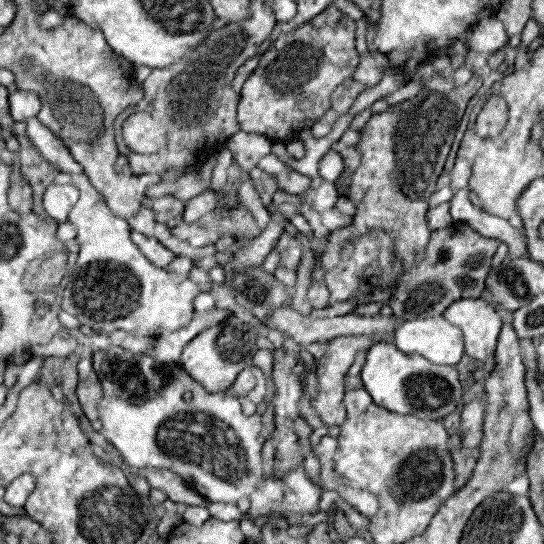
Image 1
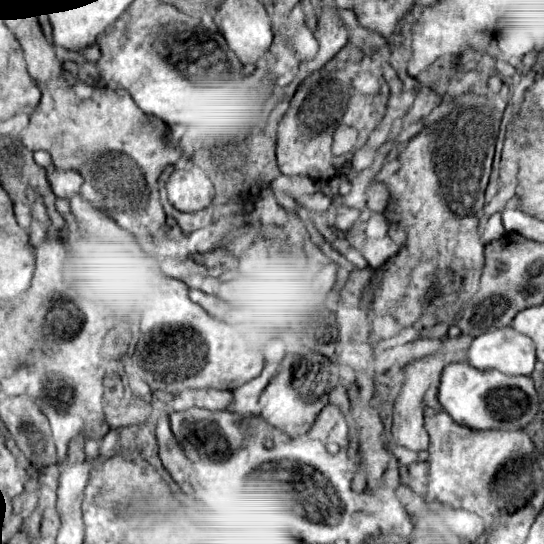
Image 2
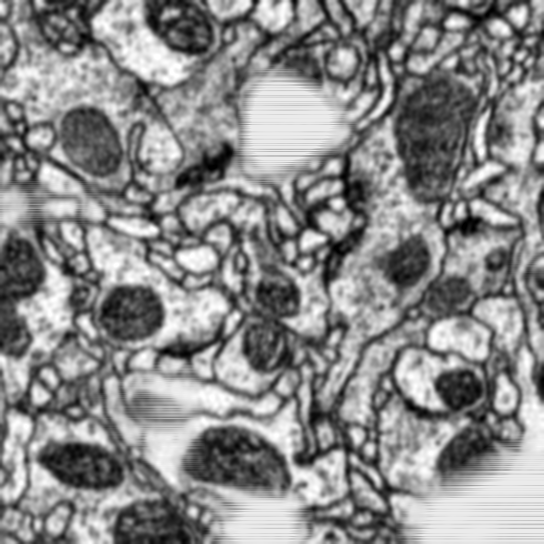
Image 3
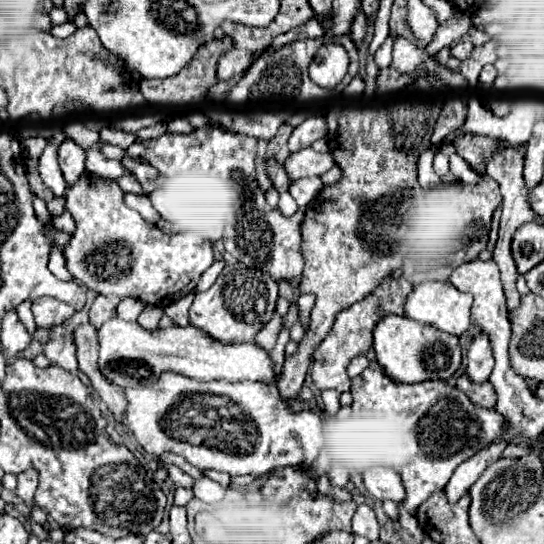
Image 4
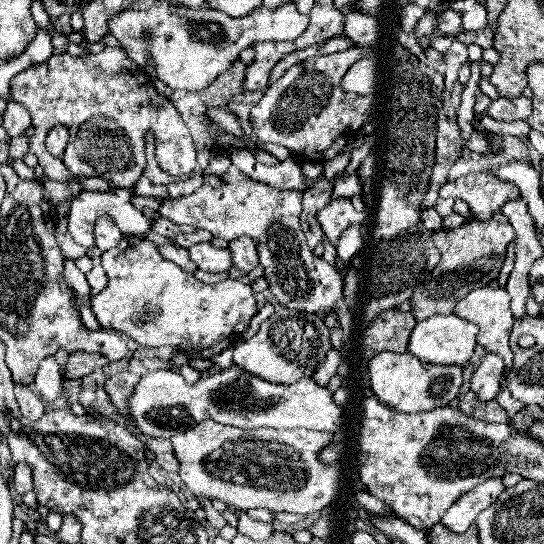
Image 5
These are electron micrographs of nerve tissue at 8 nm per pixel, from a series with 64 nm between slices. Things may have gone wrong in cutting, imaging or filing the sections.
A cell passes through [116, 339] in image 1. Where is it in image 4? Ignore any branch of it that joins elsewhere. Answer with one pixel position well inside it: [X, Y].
[149, 318]

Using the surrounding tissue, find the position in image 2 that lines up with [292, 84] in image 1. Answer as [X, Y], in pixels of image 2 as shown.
[326, 121]

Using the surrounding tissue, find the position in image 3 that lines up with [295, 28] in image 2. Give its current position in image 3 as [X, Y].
[276, 0]

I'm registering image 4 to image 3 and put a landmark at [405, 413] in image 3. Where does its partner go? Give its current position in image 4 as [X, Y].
[380, 380]

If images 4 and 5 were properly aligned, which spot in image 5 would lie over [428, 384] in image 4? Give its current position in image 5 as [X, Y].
[429, 412]

